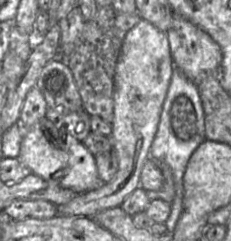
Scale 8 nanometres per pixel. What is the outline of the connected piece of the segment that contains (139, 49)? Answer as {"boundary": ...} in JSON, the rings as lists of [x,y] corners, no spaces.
{"boundary":[[[140,20],[123,40],[114,75],[111,144],[118,158],[117,173],[111,182],[78,194],[67,204],[60,205],[58,215],[93,218],[103,210],[120,207],[125,198],[140,186],[140,174],[150,156],[172,73],[173,60],[167,33],[148,21]]]}

